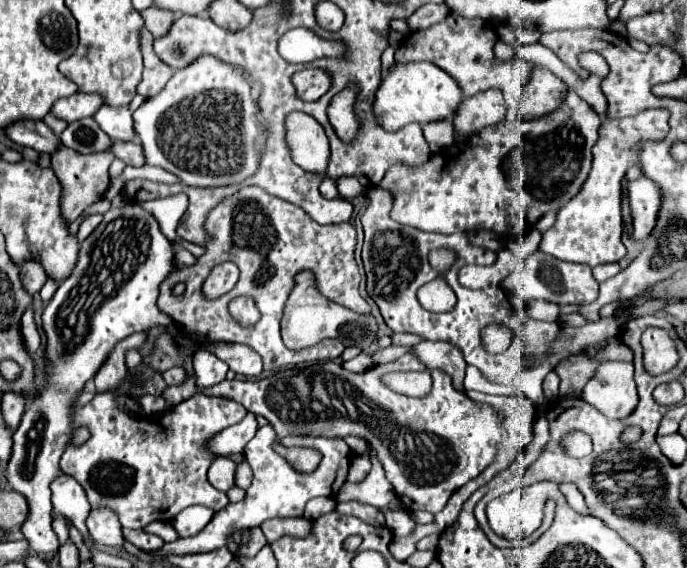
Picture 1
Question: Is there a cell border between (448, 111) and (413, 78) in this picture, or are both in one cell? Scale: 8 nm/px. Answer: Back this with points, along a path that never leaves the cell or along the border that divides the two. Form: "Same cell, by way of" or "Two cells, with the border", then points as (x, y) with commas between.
Same cell, by way of (429, 96)

